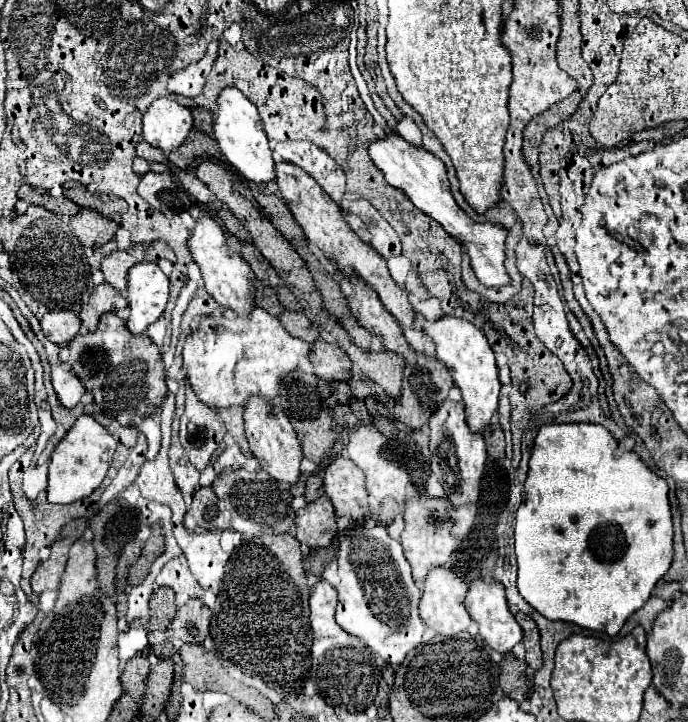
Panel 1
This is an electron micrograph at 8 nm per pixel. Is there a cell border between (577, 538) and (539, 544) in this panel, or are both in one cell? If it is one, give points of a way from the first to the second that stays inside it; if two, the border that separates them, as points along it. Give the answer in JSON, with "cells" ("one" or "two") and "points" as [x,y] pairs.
{"cells":"one","points":[[554,540]]}

